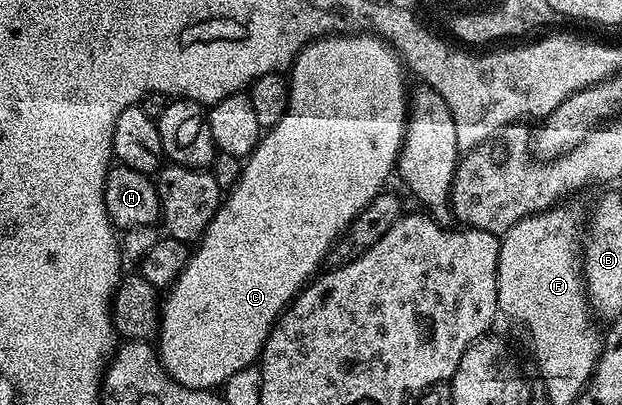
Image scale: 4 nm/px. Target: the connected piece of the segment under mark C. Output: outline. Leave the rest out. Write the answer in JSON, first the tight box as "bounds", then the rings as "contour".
{"bounds":[158,31,410,389],"contour":[[[357,31],[347,35],[320,37],[311,41],[297,56],[290,66],[288,82],[288,106],[282,119],[271,126],[261,136],[255,151],[243,162],[240,177],[231,189],[227,190],[222,204],[207,231],[198,244],[191,250],[186,267],[176,276],[176,284],[167,290],[160,311],[160,332],[158,334],[158,352],[164,363],[164,370],[171,375],[179,385],[187,389],[211,389],[223,386],[238,371],[256,365],[268,336],[276,328],[280,314],[296,300],[297,293],[309,284],[321,272],[320,264],[329,260],[333,245],[347,233],[352,221],[380,193],[385,192],[388,176],[393,176],[400,160],[400,149],[404,145],[404,132],[408,126],[408,106],[410,104],[410,89],[404,86],[405,66],[402,64],[395,49],[379,37]]]}

